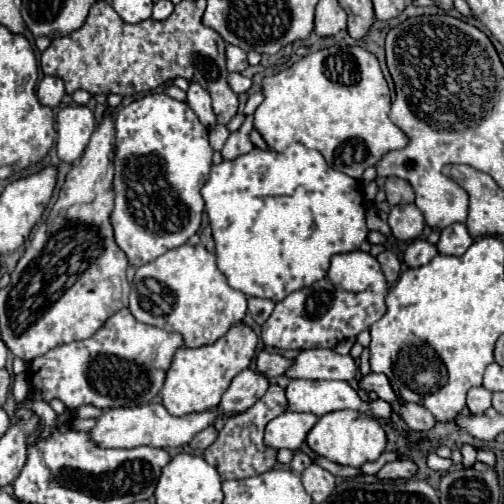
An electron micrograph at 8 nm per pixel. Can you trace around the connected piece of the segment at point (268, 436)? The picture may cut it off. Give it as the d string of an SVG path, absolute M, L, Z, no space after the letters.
M284 412L266 424L264 444L270 448L298 450L306 440L306 434L316 424L316 416L304 412Z

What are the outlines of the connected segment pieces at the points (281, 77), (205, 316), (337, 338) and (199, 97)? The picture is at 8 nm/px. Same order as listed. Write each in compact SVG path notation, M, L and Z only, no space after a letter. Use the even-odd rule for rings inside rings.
M330 46L312 54L306 54L292 66L280 70L278 74L264 76L262 78L262 94L264 100L256 108L254 114L254 128L262 134L268 148L282 152L288 144L300 142L306 148L318 150L328 166L334 170L340 170L352 178L360 178L368 166L378 164L378 160L384 156L384 152L392 152L398 148L404 148L408 144L408 138L396 124L390 122L390 90L382 76L380 64L374 54L362 50L360 46ZM350 142L354 150L342 150L348 154L340 154L342 144Z
M202 244L168 250L156 260L142 264L132 280L130 312L138 322L178 332L188 348L214 344L236 320L246 314L246 296L228 286L226 276L216 266L216 256Z
M362 250L336 254L330 260L330 270L326 278L310 288L288 294L282 302L274 306L274 312L262 324L262 342L278 350L334 348L338 342L354 338L362 330L368 330L368 326L384 316L386 294L388 284L374 256ZM320 308L326 308L326 312L322 312Z
M190 82L188 86L188 98L186 102L190 104L190 108L196 112L196 116L200 118L200 122L206 126L206 128L212 128L216 124L216 114L212 110L212 100L208 96L208 92L198 84L198 82Z

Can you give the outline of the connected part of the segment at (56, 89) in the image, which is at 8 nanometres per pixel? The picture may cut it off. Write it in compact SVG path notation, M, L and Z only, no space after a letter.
M44 76L38 84L38 102L48 108L56 108L64 98L64 82L52 76Z

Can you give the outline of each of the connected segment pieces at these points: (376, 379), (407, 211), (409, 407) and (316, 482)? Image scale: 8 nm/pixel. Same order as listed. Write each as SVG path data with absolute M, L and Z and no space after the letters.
M372 372L372 374L364 376L364 378L360 380L360 388L366 390L366 392L376 392L380 398L388 400L390 404L398 400L396 394L394 394L394 390L392 390L392 386L390 386L390 382L388 382L388 378L386 378L384 374L374 374L374 372Z
M414 204L394 206L390 210L388 224L398 240L416 240L424 230L424 216Z
M400 400L400 418L414 432L428 432L436 424L434 416L422 404L412 404L412 402L404 402L404 400Z
M310 464L302 472L300 478L302 478L306 492L312 496L314 502L324 502L330 496L330 492L334 490L334 482L336 482L336 478L330 472L326 472L324 468L320 468L316 464Z

